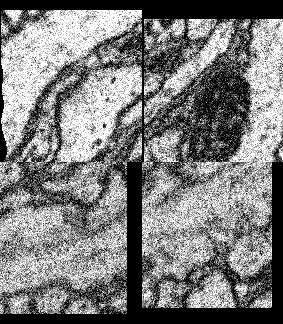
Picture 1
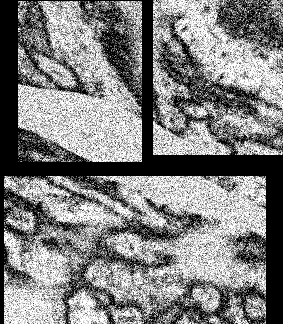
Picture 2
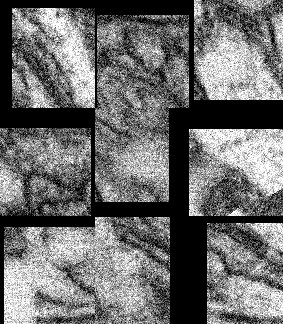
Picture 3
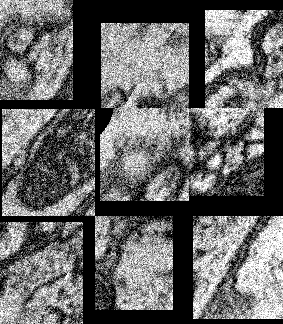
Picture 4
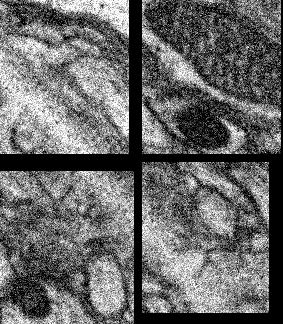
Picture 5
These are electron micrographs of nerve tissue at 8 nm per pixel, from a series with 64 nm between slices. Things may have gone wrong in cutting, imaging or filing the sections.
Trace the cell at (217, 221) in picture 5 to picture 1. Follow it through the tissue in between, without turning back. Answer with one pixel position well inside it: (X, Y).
(50, 302)

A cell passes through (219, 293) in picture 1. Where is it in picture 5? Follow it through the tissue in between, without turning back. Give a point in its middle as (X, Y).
(106, 295)

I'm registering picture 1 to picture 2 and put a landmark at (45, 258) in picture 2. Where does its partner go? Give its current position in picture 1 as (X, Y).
(243, 239)

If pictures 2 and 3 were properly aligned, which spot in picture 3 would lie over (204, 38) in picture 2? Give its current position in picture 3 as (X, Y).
(85, 72)

